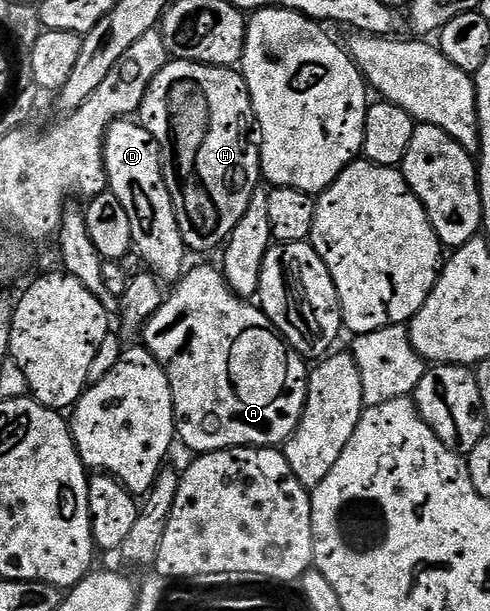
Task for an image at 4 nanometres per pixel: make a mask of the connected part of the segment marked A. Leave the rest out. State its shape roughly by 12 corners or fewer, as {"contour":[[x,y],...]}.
{"contour":[[218,266],[143,326],[178,442],[282,448],[308,360]]}

